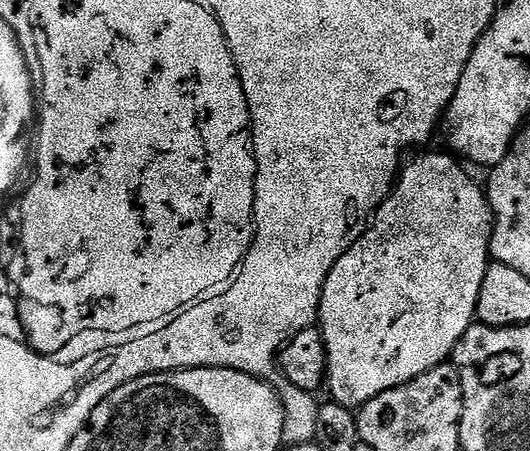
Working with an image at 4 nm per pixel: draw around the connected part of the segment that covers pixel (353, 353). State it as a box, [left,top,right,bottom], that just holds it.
[318,151,492,411]

